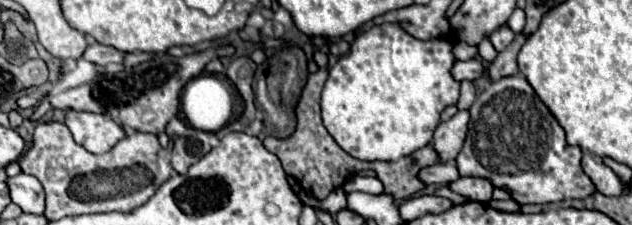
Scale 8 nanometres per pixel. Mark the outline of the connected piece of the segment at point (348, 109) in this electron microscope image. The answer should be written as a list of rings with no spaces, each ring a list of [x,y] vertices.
[[[397,24],[373,26],[359,34],[349,54],[329,70],[321,96],[323,126],[335,142],[359,160],[395,162],[427,146],[441,112],[457,104],[459,82],[451,76],[453,40],[415,40]]]

